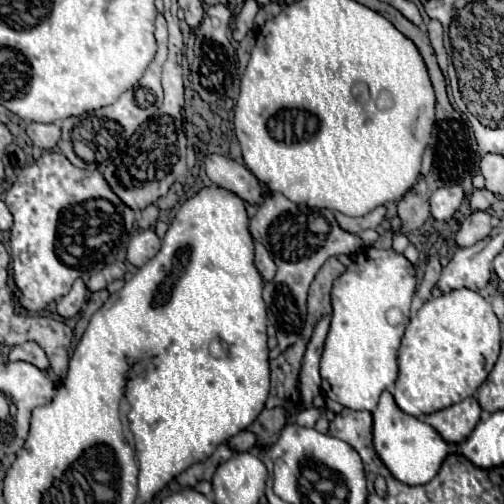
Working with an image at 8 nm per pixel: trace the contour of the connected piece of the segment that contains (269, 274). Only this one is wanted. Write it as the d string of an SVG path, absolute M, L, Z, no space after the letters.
M257 243L257 245L255 245L255 267L259 269L259 273L261 273L263 281L271 281L271 279L275 277L277 267L275 267L275 263L273 263L271 255L267 253L267 249L265 249L261 243Z

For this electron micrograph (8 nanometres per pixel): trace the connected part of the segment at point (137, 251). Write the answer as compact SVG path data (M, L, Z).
M153 229L139 231L137 235L131 237L129 247L127 247L127 261L135 267L143 267L161 247L159 237L155 235Z

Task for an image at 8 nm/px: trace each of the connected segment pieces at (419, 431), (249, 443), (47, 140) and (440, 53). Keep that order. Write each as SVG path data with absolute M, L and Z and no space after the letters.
M383 391L379 407L373 413L373 445L387 469L407 485L429 483L437 475L445 455L451 453L449 443L443 441L441 435L427 423L403 413L389 391Z
M241 431L233 439L229 439L229 447L233 451L251 451L255 449L255 435L249 431Z
M29 123L27 125L27 135L31 137L33 145L37 145L45 151L51 151L51 149L57 147L61 129L59 129L57 123Z
M429 21L429 23L427 23L427 31L429 31L431 45L433 45L433 49L435 49L435 55L437 55L439 67L445 71L447 65L449 65L449 59L447 59L445 47L443 47L443 27L441 27L439 21Z

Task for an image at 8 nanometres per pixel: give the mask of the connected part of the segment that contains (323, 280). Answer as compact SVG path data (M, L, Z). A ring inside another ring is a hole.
M329 257L323 267L319 269L319 273L315 275L311 287L309 287L309 299L307 299L307 329L311 329L319 317L329 315L331 313L331 299L329 299L329 291L333 281L337 279L337 275L341 275L345 271L345 265L337 259L337 257Z

